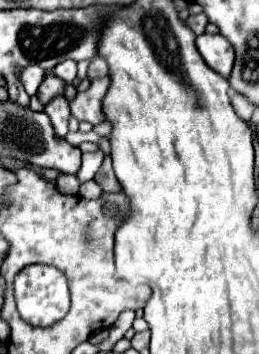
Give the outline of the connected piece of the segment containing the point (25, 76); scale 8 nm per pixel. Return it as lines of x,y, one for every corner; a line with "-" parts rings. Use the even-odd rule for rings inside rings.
29,65
27,69
23,69
23,73
21,73
21,83
23,83
25,91
27,91
29,95
35,95
37,89
39,89
39,85
41,85
41,81
45,79
45,75
47,75
47,71
41,69
39,65

